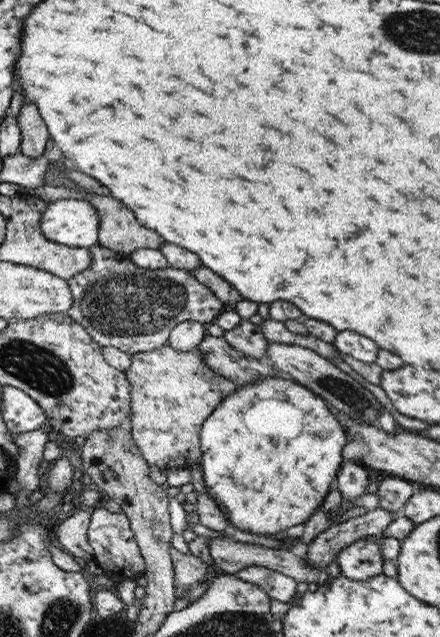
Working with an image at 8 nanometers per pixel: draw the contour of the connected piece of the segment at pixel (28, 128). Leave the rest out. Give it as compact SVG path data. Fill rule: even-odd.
M23 103L18 116L22 131L20 152L27 157L39 158L45 153L46 143L50 137L45 121L39 117L35 103Z

